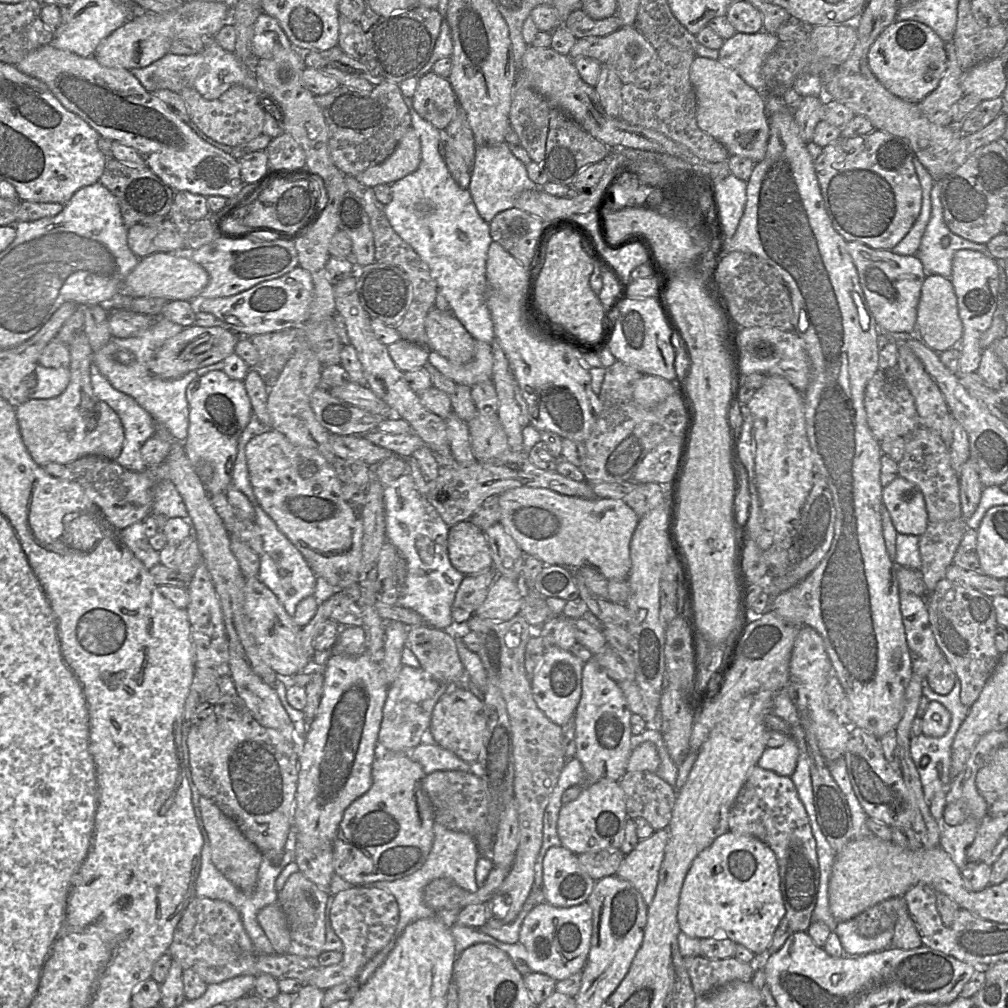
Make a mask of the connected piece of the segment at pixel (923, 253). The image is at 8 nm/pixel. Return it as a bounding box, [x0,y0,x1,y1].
[917,184,989,278]

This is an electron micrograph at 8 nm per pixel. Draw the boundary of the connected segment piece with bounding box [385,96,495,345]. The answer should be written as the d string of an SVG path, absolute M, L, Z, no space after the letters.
M404 97L411 127L421 144L421 162L416 171L390 185L392 200L385 206L394 231L428 265L430 274L449 304L452 314L476 340L491 345L495 334L487 306L487 254L493 239L490 223L479 214L469 189L461 188L441 156L444 134L415 111L412 99Z

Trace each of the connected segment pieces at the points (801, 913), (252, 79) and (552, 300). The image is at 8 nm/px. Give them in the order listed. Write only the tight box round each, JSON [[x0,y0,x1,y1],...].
[[728,765,819,955],[131,37,262,100],[535,229,607,342]]

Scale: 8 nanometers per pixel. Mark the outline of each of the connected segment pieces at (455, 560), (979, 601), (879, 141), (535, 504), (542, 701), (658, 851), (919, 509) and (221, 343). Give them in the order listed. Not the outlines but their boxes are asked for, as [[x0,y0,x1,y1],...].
[[447,520,493,575],[924,579,1001,708],[814,129,922,250],[499,486,640,580],[531,646,584,726],[615,829,669,906],[882,476,928,535],[150,327,240,379]]

